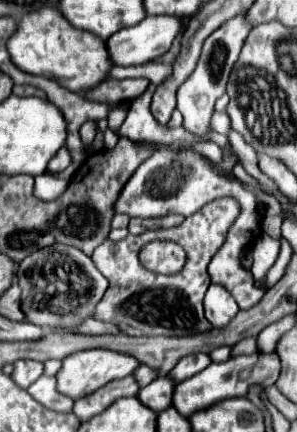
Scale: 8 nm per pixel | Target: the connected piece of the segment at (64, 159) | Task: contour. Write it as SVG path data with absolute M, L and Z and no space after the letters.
M62 147L62 149L58 151L58 155L48 163L46 171L48 171L48 173L60 173L60 171L64 171L64 169L70 165L70 161L72 161L72 157L70 157L68 147Z

